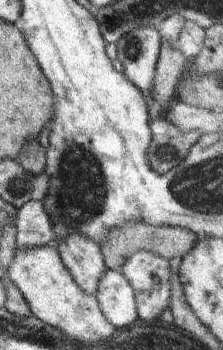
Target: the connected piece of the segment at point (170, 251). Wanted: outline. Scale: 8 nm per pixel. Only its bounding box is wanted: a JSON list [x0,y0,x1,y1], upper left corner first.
[100,222,206,270]

